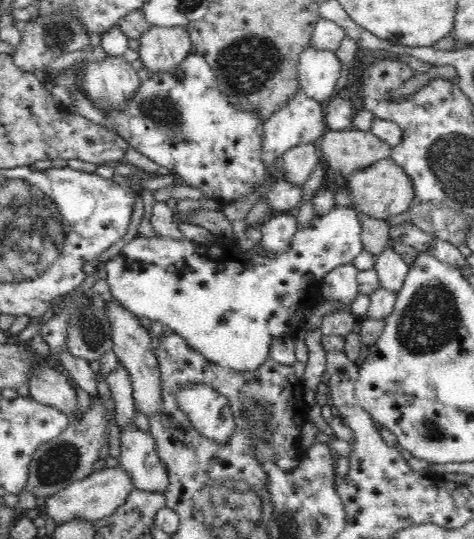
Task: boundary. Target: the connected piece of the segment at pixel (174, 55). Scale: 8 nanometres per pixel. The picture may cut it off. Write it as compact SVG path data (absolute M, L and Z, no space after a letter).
M150 26L140 36L138 53L150 74L171 73L191 53L190 36L184 27Z

